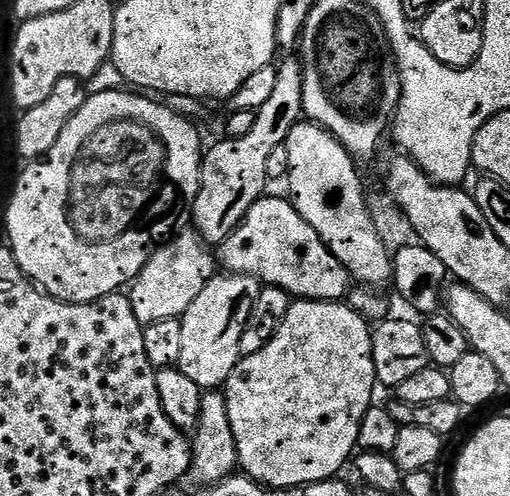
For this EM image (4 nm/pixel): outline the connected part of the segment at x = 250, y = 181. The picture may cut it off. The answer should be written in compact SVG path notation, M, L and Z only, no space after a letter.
M288 57L284 64L276 67L278 82L274 84L274 93L270 96L270 101L262 105L256 112L254 129L246 133L246 137L237 139L221 138L221 143L216 143L212 148L203 152L200 161L200 188L196 194L196 199L190 208L191 226L197 235L209 245L219 245L226 242L234 232L237 225L244 220L246 213L255 203L265 194L264 186L270 183L266 173L266 161L270 158L270 153L278 149L287 140L290 129L302 119L304 115L304 102L302 101L302 73L303 67L300 66L299 58Z

